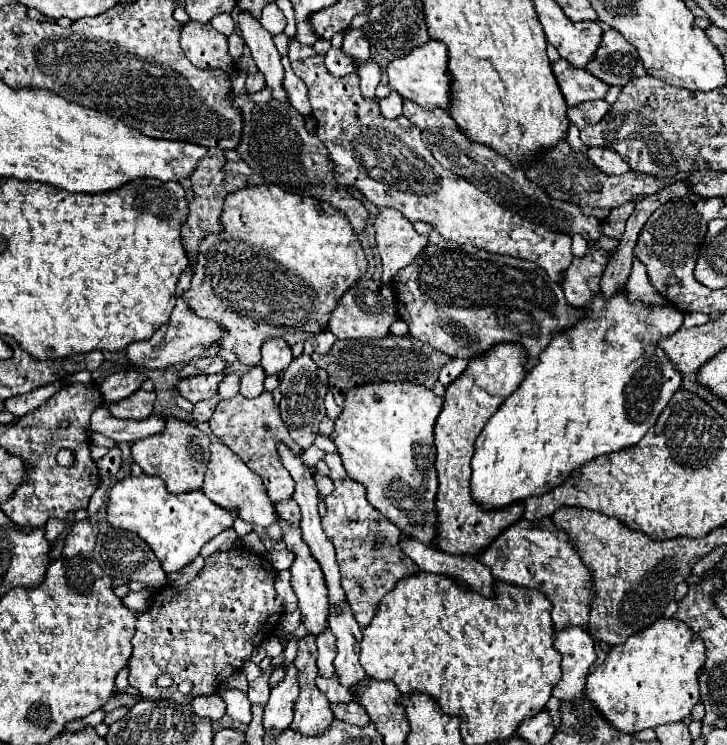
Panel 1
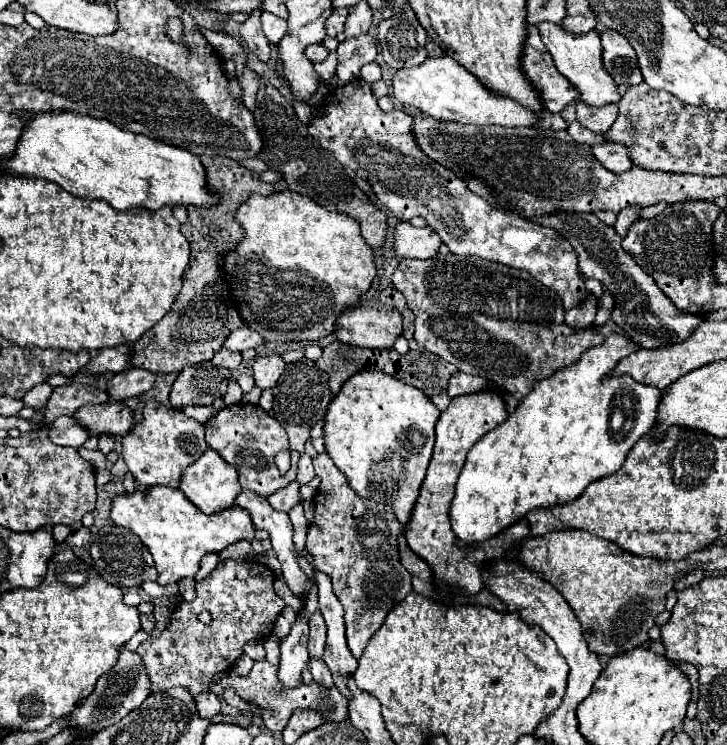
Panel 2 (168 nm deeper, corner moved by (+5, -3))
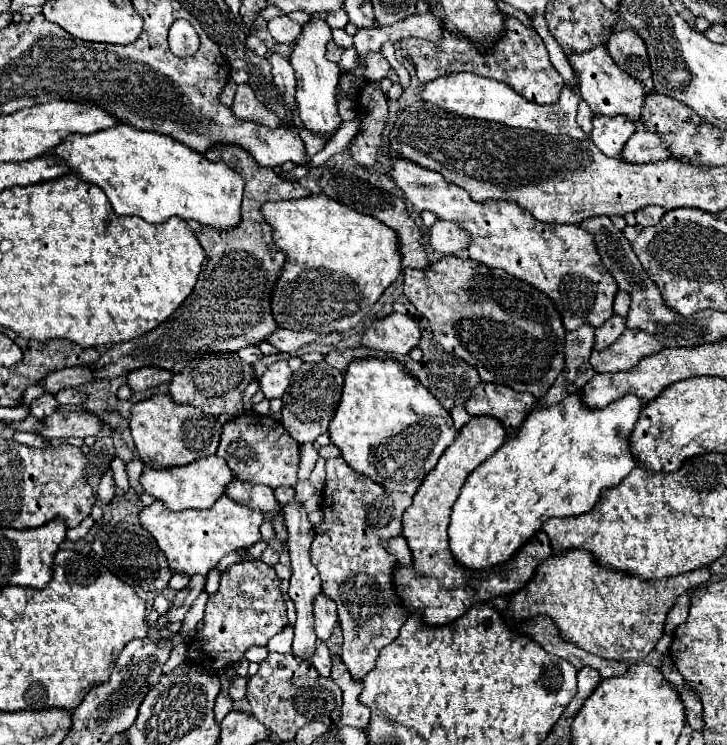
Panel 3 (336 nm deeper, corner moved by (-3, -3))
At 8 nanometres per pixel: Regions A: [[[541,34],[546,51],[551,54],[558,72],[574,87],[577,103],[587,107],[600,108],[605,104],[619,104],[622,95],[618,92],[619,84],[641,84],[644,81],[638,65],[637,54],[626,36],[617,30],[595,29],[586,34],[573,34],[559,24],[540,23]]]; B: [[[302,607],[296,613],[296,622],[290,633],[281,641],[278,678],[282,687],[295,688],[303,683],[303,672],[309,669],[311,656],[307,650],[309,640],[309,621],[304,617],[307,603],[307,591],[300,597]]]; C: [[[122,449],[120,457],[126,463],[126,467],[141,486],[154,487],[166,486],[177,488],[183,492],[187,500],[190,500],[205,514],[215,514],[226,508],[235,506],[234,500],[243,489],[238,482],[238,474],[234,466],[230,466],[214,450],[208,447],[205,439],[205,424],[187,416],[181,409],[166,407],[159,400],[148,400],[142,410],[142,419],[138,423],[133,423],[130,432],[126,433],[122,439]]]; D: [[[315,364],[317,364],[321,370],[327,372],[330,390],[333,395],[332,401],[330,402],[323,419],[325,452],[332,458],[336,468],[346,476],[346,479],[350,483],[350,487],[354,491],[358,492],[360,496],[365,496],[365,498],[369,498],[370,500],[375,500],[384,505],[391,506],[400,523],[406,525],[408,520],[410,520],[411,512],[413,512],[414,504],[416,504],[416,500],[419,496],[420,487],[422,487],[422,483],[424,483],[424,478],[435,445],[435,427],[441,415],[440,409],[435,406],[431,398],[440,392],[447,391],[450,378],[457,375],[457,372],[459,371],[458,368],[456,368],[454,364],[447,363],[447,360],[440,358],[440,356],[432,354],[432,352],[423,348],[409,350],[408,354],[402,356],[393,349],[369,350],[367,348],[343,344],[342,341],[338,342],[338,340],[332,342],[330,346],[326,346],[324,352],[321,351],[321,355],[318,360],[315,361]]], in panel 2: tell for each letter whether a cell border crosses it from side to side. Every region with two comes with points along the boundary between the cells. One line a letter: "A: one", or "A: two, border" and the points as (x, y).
A: two, border (600, 30), (598, 34), (603, 67), (618, 85)
B: one
C: two, border (208, 447), (181, 471), (177, 487)
D: two, border (333, 395), (356, 371), (377, 368), (417, 387), (430, 398)

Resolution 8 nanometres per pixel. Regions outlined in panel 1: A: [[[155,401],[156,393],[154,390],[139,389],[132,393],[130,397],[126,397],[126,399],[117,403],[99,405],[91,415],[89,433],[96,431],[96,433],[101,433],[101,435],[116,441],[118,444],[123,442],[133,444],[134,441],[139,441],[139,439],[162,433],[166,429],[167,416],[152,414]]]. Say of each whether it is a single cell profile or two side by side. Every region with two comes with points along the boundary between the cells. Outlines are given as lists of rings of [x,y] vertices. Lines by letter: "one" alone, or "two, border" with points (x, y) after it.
A: two, border (108, 405), (108, 410), (119, 418), (138, 420), (151, 414)

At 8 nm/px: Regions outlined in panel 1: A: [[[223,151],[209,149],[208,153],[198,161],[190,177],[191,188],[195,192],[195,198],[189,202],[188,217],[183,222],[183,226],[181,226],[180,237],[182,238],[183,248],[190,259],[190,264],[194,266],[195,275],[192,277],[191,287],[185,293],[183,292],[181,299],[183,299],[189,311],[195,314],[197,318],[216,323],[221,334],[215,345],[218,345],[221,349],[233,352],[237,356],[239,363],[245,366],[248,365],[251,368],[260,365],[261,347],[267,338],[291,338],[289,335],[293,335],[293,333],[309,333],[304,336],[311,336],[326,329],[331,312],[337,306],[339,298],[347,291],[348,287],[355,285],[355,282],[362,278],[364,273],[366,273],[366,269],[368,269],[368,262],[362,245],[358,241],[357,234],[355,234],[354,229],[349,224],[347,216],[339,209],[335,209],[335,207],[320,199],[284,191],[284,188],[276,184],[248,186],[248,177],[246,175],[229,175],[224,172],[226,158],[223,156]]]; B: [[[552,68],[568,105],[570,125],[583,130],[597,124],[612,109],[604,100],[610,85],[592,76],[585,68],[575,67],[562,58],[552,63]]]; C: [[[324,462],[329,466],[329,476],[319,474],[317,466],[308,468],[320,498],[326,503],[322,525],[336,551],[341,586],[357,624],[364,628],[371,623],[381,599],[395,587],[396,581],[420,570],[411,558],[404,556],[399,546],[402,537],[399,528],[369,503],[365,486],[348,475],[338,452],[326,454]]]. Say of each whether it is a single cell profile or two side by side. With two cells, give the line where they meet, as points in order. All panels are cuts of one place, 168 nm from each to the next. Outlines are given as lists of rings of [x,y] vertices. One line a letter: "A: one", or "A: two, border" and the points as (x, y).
A: two, border (247, 186), (233, 190), (224, 199), (219, 214), (221, 228), (198, 244), (193, 265)
B: two, border (603, 99), (578, 102), (568, 107)
C: two, border (327, 476), (332, 481), (334, 488), (329, 495), (323, 498)

